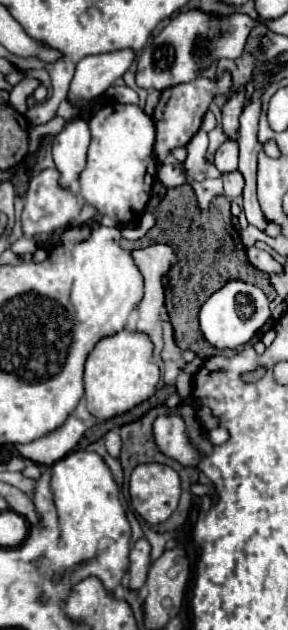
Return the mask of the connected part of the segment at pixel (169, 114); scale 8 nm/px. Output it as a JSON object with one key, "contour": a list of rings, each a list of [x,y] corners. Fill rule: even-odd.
{"contour":[[[224,74],[218,82],[212,82],[208,78],[196,78],[194,82],[180,84],[174,88],[168,88],[162,92],[156,108],[154,108],[154,124],[156,124],[156,144],[154,144],[154,154],[158,162],[164,162],[164,158],[170,154],[170,150],[178,146],[186,146],[190,138],[198,132],[202,116],[206,114],[208,106],[212,104],[216,94],[228,94],[232,88],[232,78]]]}

